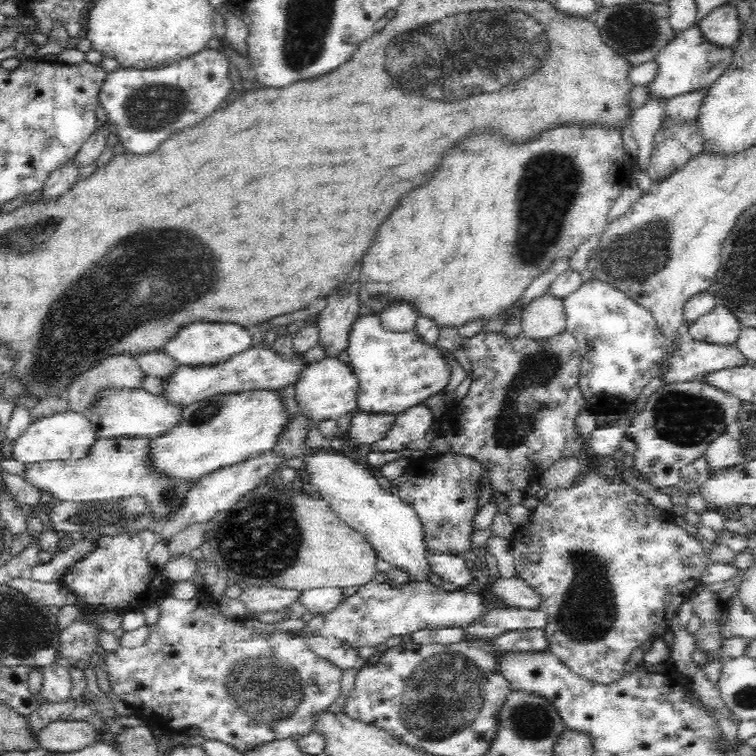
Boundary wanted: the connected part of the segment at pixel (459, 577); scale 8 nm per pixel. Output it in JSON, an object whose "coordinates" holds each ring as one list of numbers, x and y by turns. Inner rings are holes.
{"coordinates":[[430,551,427,561,431,565,431,572,434,572,436,576,460,587,472,582,472,575,464,564,464,557,464,555,440,554]]}

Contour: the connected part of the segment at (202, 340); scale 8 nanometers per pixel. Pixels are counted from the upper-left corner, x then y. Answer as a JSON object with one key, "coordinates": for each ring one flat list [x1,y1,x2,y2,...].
{"coordinates":[[196,322,188,324,176,333,167,344,163,346,163,352,173,358,178,364,189,367,216,366,226,362,231,356,246,350,251,346,250,330,234,325,233,323]]}

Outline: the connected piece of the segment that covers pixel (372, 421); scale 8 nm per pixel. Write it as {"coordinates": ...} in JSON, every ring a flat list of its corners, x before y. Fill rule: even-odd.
{"coordinates":[[355,411,352,414,348,439,354,445,372,444,380,440,394,422,394,413]]}

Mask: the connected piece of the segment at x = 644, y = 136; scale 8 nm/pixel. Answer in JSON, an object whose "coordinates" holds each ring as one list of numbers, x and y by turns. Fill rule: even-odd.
{"coordinates":[[652,99,633,112,631,118,632,136,638,145,636,161,639,169,647,170,652,154,654,136,665,118,665,100]]}

